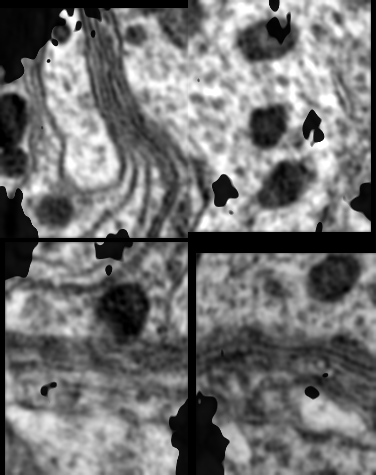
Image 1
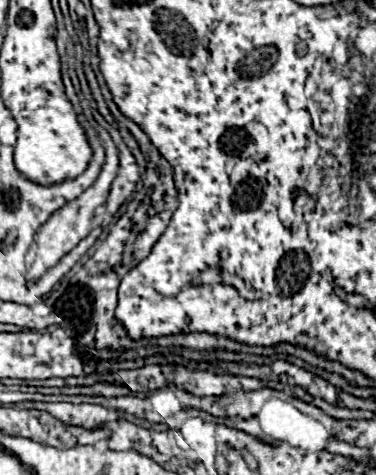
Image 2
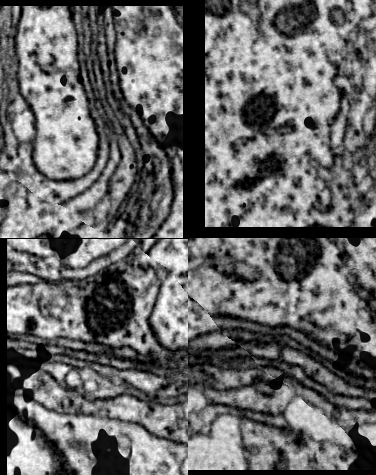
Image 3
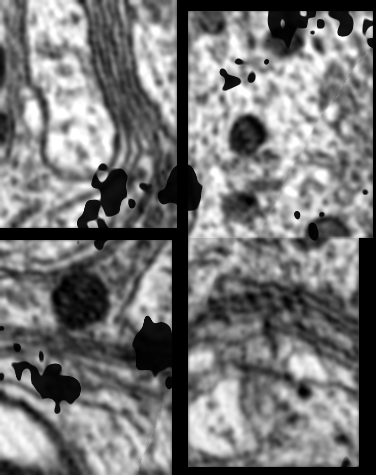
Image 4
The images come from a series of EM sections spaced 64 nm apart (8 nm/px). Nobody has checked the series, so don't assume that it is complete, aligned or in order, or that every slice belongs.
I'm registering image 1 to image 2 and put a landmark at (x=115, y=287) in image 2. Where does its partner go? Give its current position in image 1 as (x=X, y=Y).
(x=163, y=299)

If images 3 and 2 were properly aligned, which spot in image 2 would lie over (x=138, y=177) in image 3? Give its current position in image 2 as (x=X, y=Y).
(x=138, y=186)

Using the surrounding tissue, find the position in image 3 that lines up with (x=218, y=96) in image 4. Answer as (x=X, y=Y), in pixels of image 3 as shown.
(x=225, y=75)

